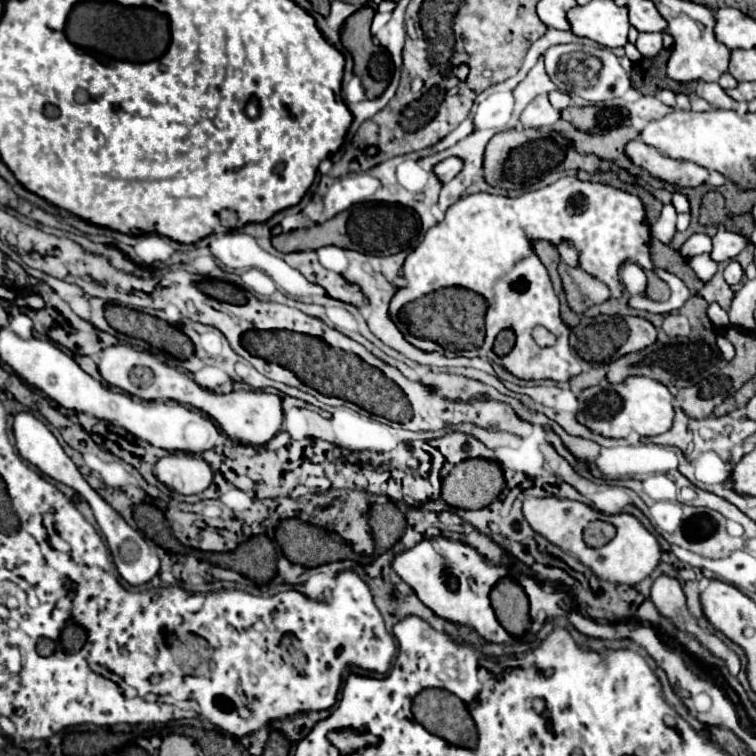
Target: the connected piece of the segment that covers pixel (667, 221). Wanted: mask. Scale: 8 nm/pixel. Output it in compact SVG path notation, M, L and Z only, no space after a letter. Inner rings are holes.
M668 203L668 205L664 205L664 209L662 209L660 221L658 221L656 225L652 225L652 233L654 233L654 237L660 239L660 241L664 241L664 243L668 243L668 241L672 239L672 235L676 233L674 223L676 223L676 211L674 211L674 205ZM656 229L658 229L660 233L656 233Z

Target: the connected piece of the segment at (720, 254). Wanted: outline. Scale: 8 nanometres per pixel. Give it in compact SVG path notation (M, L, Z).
M720 227L718 233L712 237L712 243L714 243L712 259L722 263L728 259L734 259L742 249L746 249L750 245L750 239L740 233L732 233L732 231L726 231L724 227Z

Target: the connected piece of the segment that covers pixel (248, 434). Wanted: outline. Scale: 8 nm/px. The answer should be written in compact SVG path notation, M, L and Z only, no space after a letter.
M112 345L100 353L98 371L110 385L126 391L128 395L140 399L172 399L182 405L192 405L208 413L224 433L244 445L264 445L270 441L282 425L282 399L276 393L268 391L232 391L232 393L214 393L206 387L200 387L188 373L170 367L146 351L136 351L130 345Z

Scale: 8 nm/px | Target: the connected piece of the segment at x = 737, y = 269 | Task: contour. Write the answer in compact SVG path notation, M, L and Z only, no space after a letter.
M730 261L728 267L724 269L724 279L726 279L726 283L728 283L730 287L732 287L732 285L738 285L742 277L744 277L744 271L742 271L740 263L738 263L738 261Z

